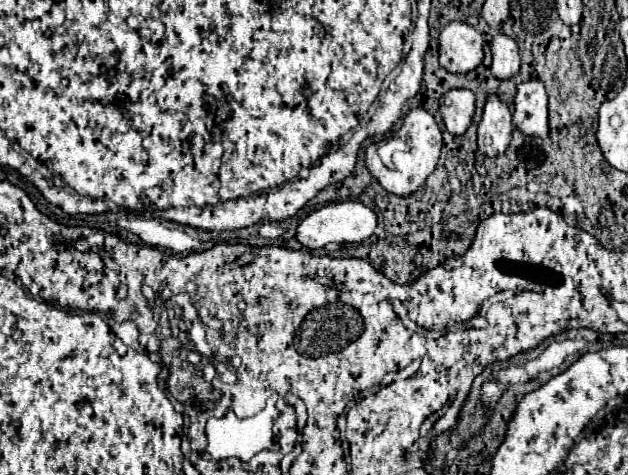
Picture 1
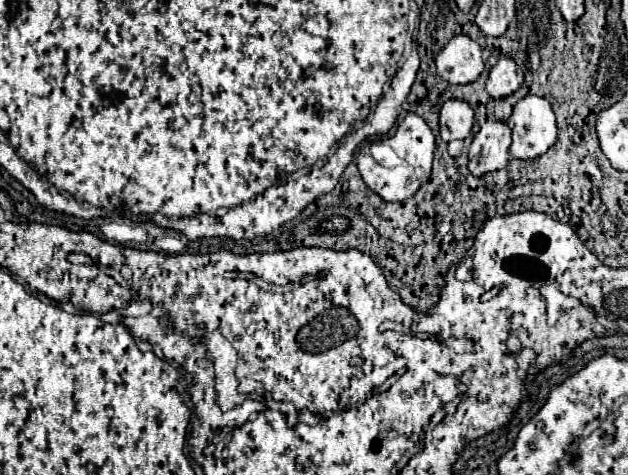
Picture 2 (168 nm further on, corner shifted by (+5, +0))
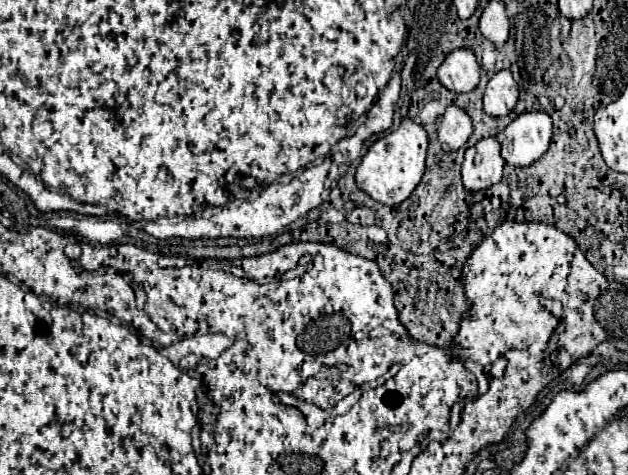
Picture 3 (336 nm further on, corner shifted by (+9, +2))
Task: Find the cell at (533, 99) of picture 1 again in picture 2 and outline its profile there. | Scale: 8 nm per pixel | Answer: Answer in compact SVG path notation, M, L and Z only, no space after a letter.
M527 95L513 107L507 125L513 131L511 153L519 159L543 155L557 139L555 113L551 103L539 95Z

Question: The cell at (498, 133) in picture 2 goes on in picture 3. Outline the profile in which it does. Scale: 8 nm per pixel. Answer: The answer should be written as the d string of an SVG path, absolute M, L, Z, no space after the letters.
M485 137L465 151L461 181L469 193L487 189L503 179L505 163L499 149L501 143L495 137Z

